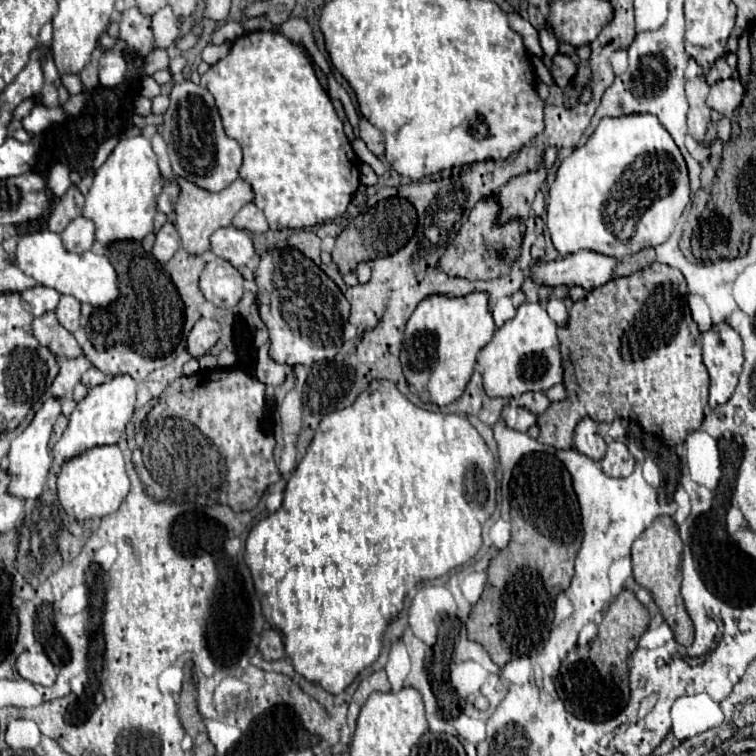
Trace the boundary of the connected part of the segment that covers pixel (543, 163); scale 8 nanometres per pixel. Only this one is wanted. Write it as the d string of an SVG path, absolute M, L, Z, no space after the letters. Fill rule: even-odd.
M549 149L543 159L537 163L533 171L521 173L519 177L513 177L503 185L499 191L499 201L501 201L501 211L499 211L499 221L511 221L511 219L521 219L525 221L531 213L531 203L535 199L535 193L543 187L547 171L557 159L557 149Z

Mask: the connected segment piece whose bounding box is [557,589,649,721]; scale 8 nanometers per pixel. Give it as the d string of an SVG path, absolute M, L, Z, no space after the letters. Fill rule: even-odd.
M623 589L609 609L603 615L601 629L597 637L587 647L577 647L571 651L561 665L561 675L557 679L557 693L579 719L587 721L605 721L621 713L629 701L629 669L627 659L631 649L637 647L641 631L649 625L647 609L637 601L633 591Z

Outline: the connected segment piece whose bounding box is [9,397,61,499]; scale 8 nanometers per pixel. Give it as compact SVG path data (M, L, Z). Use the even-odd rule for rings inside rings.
M49 397L43 407L35 413L33 421L29 427L11 441L11 451L9 451L9 473L11 473L11 483L9 483L9 493L17 495L21 499L37 499L43 493L43 485L47 481L47 473L51 467L49 459L49 435L53 431L53 425L61 413L61 401L55 397Z

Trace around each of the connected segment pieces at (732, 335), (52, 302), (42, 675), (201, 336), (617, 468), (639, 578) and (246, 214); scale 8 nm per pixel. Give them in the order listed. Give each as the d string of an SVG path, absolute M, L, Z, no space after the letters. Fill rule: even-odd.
M721 321L709 331L701 333L703 363L711 377L709 405L717 407L729 401L737 387L737 379L743 365L743 345L737 331Z
M35 285L31 289L25 289L21 295L29 303L29 309L35 317L39 317L47 311L53 311L59 303L59 297L61 297L55 289L49 289L49 287L43 287L43 285Z
M23 651L17 657L17 671L23 679L37 685L53 685L57 679L57 668L43 653Z
M199 319L187 337L187 353L191 357L203 357L219 339L221 327L213 319Z
M609 435L605 437L605 443L607 443L607 453L601 459L603 471L611 477L627 477L633 471L633 457L629 449L621 441Z
M661 515L635 539L631 547L631 557L635 581L651 591L653 601L657 603L661 615L665 617L665 623L675 633L677 643L687 647L693 643L693 623L685 611L681 597L681 549L683 545L675 521L669 515Z
M247 203L247 205L235 215L233 225L235 225L237 229L251 231L251 233L265 233L265 231L269 229L263 211L257 209L255 203Z

